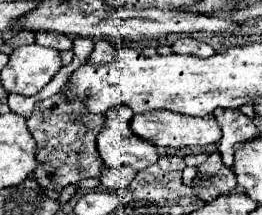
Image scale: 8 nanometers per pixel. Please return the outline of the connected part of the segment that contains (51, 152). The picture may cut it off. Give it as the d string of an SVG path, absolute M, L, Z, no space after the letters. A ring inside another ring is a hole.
M56 93L40 101L28 119L28 129L38 143L38 167L34 179L46 189L62 189L82 181L84 177L100 177L100 155L96 151L96 135L104 127L104 115L92 115L80 101L64 101L64 93Z

